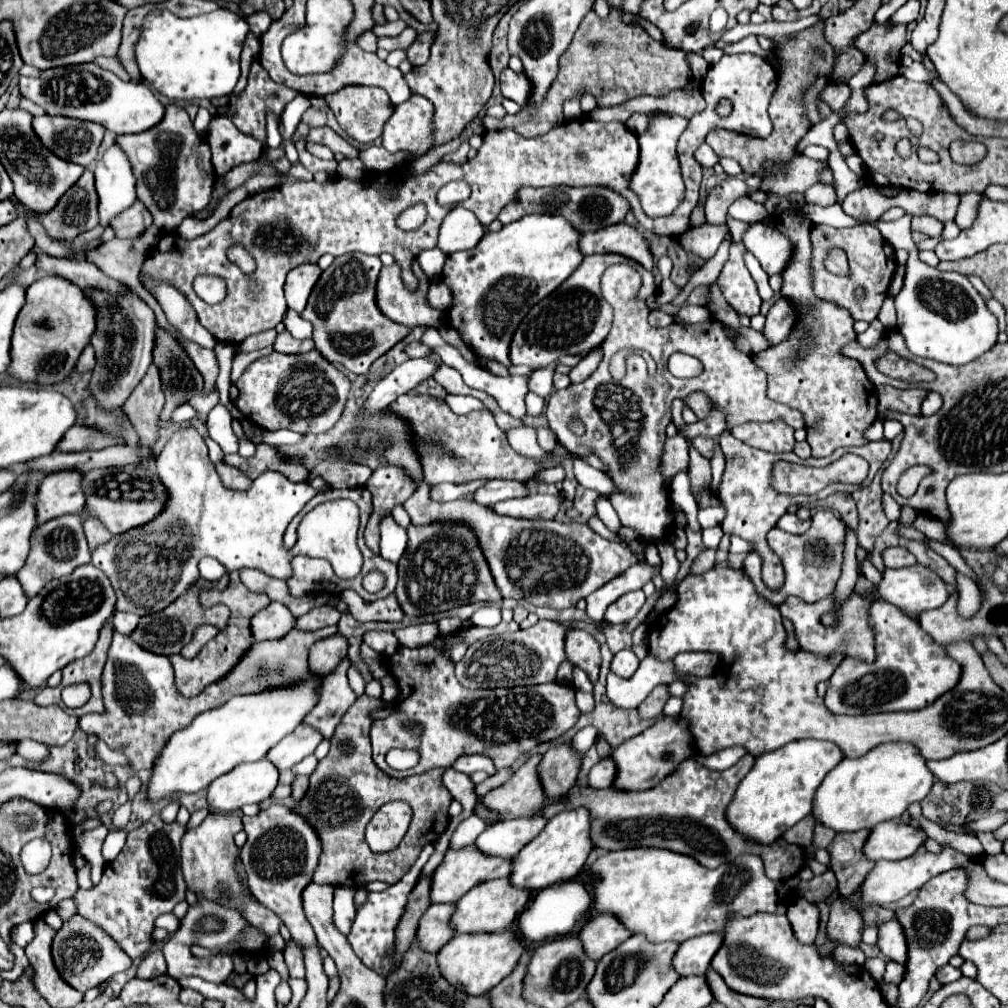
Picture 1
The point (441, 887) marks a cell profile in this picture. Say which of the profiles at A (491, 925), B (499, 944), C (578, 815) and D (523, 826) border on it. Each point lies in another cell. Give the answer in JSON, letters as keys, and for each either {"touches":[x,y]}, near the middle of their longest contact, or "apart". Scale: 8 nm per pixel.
{"A":{"touches":[479,884]},"B":"apart","C":{"touches":[511,867]},"D":{"touches":[491,854]}}

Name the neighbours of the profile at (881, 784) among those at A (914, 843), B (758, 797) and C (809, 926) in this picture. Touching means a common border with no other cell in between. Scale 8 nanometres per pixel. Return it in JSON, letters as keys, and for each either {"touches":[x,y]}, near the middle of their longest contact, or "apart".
{"A":{"touches":[884,821]},"B":{"touches":[820,784]},"C":"apart"}

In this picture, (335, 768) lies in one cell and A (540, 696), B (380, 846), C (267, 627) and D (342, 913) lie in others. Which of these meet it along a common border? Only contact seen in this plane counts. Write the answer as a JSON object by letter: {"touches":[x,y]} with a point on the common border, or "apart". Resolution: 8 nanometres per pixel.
{"A":{"touches":[386,772]},"B":{"touches":[402,837]},"C":"apart","D":{"touches":[347,886]}}

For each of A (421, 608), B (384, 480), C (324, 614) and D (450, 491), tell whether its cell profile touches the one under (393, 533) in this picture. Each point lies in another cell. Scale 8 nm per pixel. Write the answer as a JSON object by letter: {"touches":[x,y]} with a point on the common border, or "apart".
{"A":{"touches":[406,546]},"B":{"touches":[379,531]},"C":"apart","D":"apart"}

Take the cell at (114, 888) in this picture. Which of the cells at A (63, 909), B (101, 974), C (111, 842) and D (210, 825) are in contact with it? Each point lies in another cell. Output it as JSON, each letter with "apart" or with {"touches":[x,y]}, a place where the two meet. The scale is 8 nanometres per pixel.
{"A":{"touches":[75,905]},"B":{"touches":[107,933]},"C":{"touches":[121,850]},"D":{"touches":[181,860]}}

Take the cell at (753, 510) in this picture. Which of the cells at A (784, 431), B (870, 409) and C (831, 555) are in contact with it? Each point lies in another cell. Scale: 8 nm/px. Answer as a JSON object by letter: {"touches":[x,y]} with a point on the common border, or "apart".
{"A":{"touches":[757,448]},"B":{"touches":[838,449]},"C":{"touches":[779,561]}}

